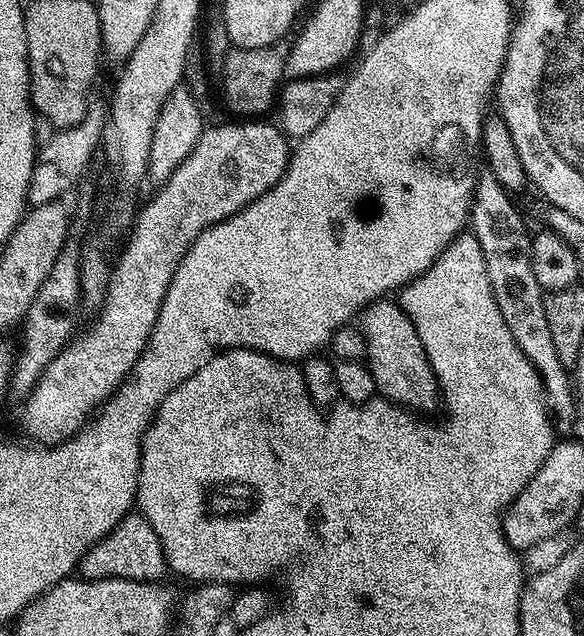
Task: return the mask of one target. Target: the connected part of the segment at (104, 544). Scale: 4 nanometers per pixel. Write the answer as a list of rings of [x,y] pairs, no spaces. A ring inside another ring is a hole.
[[[130,514],[115,525],[114,528],[98,544],[92,544],[88,552],[85,553],[79,565],[79,572],[84,579],[102,580],[103,578],[127,578],[135,582],[147,582],[152,584],[162,579],[161,575],[166,575],[167,565],[165,563],[165,555],[163,554],[163,546],[159,542],[159,534],[155,534],[155,530],[151,530],[151,522],[147,522],[147,518],[140,514]]]

